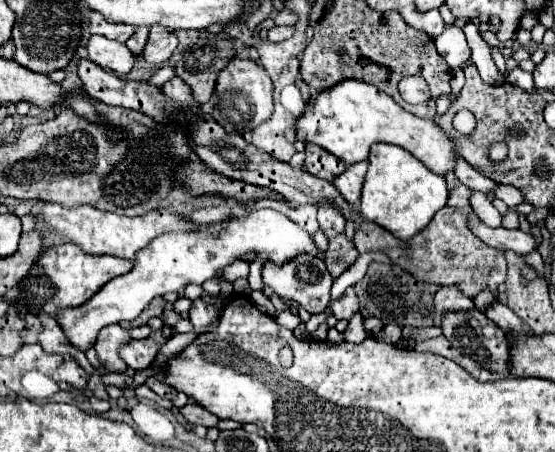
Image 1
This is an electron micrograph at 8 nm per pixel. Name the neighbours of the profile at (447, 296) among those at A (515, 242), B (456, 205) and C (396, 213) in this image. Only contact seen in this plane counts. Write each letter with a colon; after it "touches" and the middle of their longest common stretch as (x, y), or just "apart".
A: apart
B: touches (458, 288)
C: apart

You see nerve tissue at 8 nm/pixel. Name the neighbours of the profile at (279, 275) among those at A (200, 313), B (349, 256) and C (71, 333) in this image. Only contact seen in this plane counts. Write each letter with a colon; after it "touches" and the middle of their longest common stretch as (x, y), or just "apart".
A: apart
B: touches (327, 270)
C: touches (294, 256)

